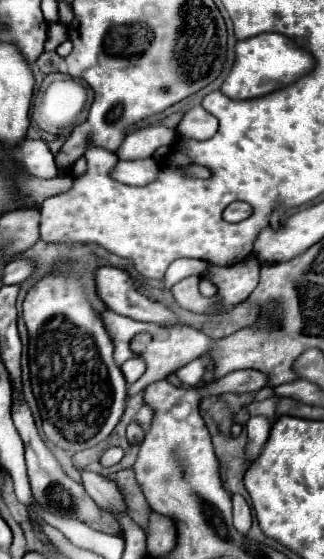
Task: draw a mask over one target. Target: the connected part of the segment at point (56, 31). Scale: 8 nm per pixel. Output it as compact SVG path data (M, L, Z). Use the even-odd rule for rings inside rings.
M60 22L50 24L50 28L48 28L48 38L46 38L46 44L44 44L44 52L56 50L66 38L68 38L68 34L66 34L66 26L64 26L64 24L60 24Z

